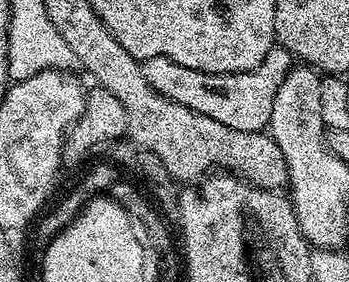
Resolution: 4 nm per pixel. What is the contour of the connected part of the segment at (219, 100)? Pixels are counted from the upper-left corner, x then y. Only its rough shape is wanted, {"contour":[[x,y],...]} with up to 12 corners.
{"contour":[[275,47],[246,73],[144,62],[159,95],[235,131],[269,129],[294,65]]}

